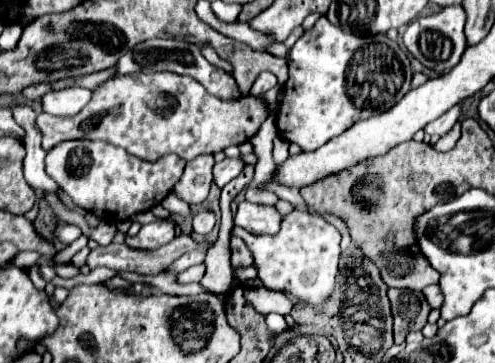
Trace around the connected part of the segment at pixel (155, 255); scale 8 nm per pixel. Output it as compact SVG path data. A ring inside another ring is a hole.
M176 236L172 242L156 248L156 250L134 250L126 244L112 242L102 248L94 248L88 258L86 266L90 270L98 266L106 266L112 270L128 270L128 272L138 272L138 274L158 274L166 270L174 260L178 260L184 252L192 248L204 248L208 250L208 242L194 242L190 236Z

